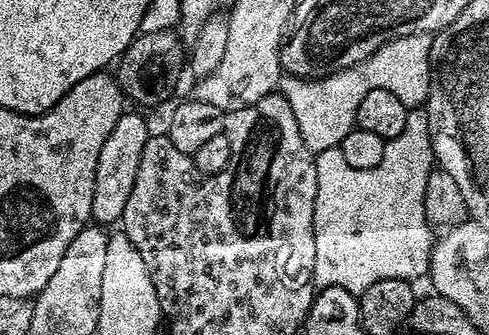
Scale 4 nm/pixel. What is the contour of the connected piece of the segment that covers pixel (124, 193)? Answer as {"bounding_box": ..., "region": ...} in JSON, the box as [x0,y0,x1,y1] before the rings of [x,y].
{"bounding_box":[91,109,151,224],"region":[[[132,109],[126,110],[115,121],[115,129],[111,129],[107,141],[103,141],[103,150],[99,153],[99,165],[95,171],[95,193],[91,201],[91,219],[94,224],[116,224],[123,217],[123,209],[127,209],[127,201],[131,201],[131,189],[135,189],[135,177],[139,177],[139,165],[143,158],[143,149],[151,136],[149,123]]]}

